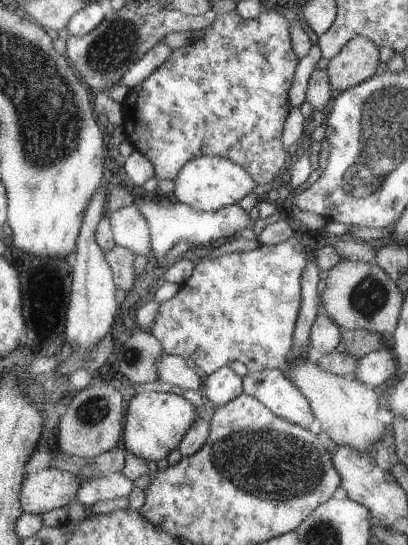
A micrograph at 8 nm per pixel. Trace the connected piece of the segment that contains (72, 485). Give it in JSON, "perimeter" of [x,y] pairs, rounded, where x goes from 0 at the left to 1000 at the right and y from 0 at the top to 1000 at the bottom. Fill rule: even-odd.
{"perimeter":[[[120,857],[69,870],[49,903],[64,941],[108,945],[169,928],[196,899],[196,873],[174,864]]]}

